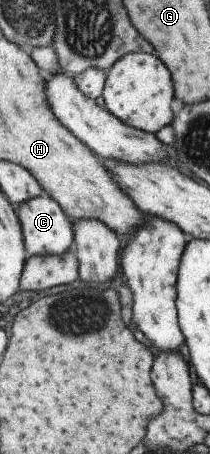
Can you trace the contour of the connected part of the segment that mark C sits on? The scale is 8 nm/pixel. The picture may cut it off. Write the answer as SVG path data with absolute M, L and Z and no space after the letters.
M38 197L18 204L16 213L22 228L25 250L31 256L58 255L71 249L74 241L72 221L65 211L50 197Z

